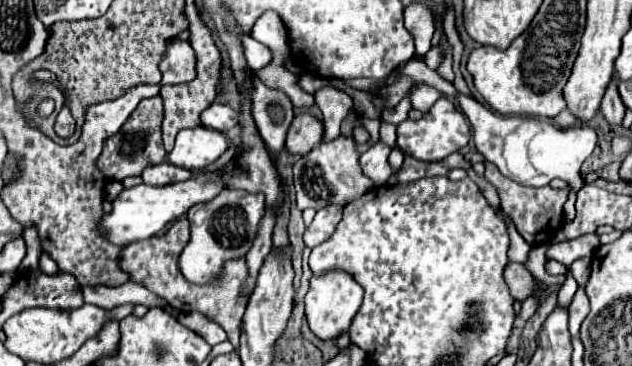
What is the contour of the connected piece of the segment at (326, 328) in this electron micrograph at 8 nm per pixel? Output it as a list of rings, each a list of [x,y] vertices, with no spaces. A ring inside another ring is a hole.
[[[328,272],[326,276],[312,276],[310,290],[306,294],[306,320],[310,330],[320,340],[336,340],[342,332],[348,332],[360,304],[364,290],[346,276],[346,272]]]

